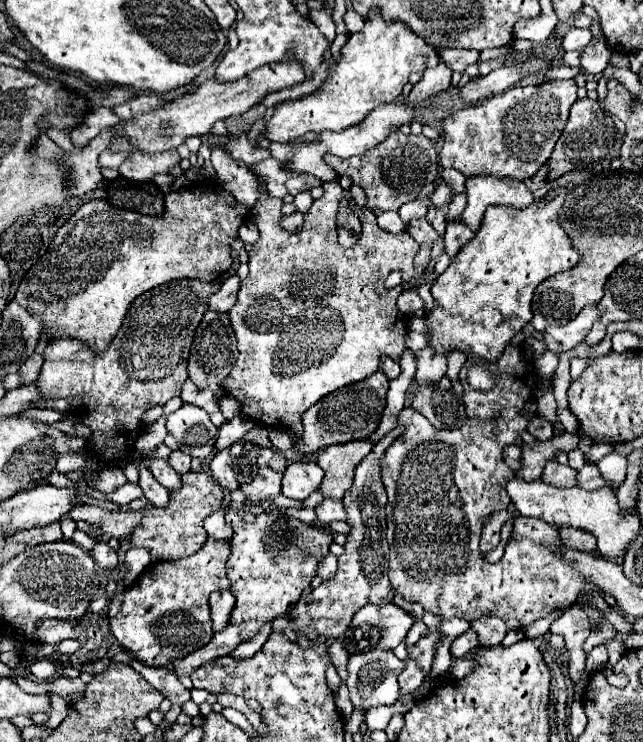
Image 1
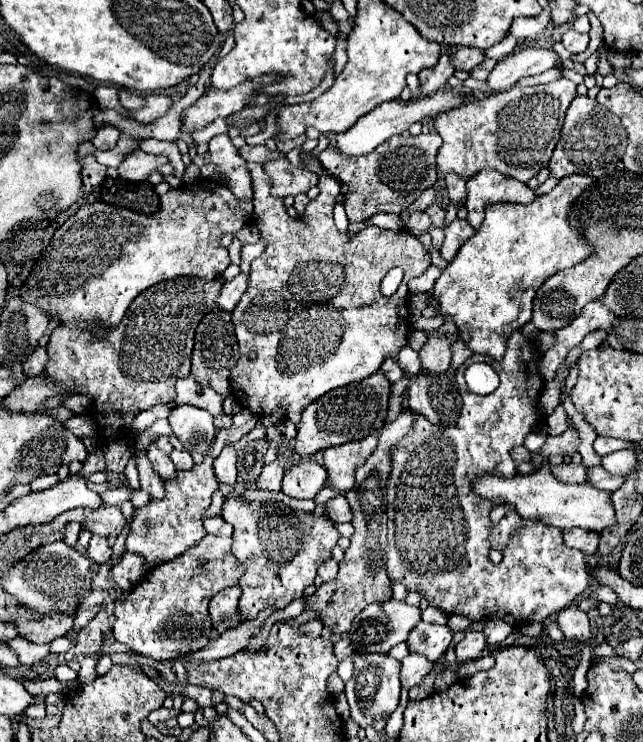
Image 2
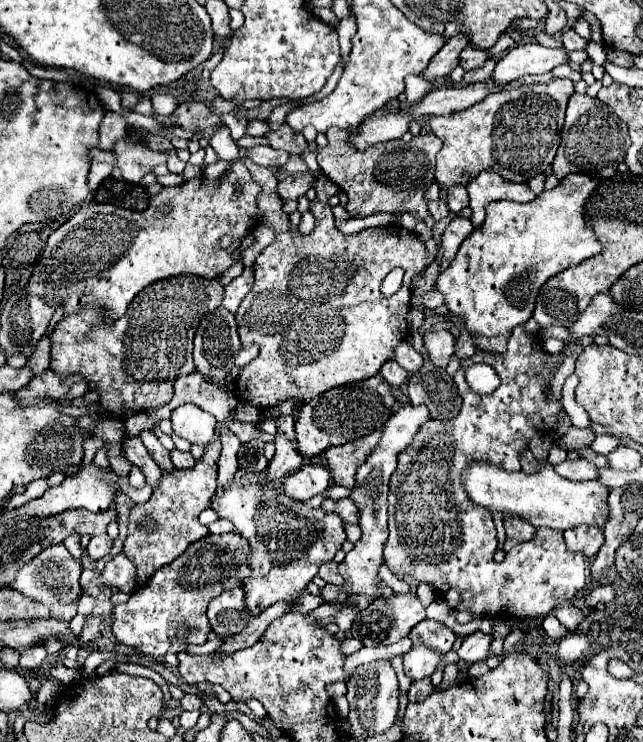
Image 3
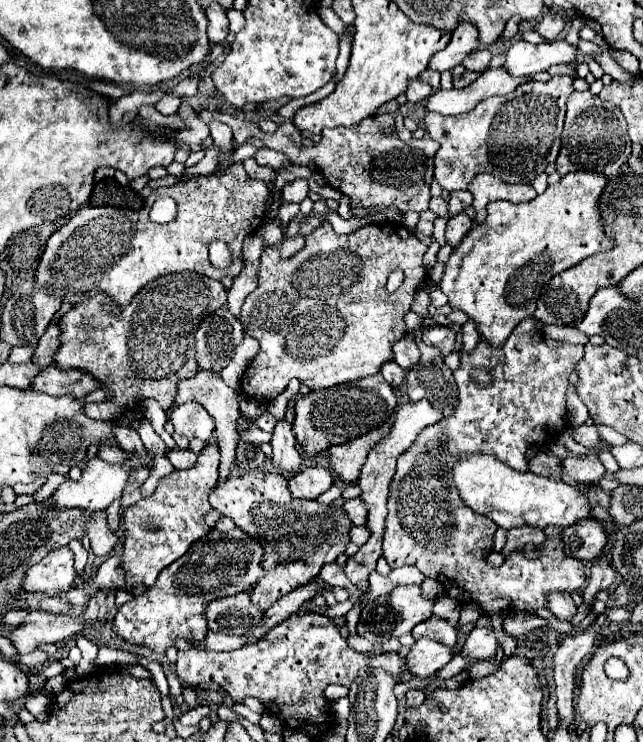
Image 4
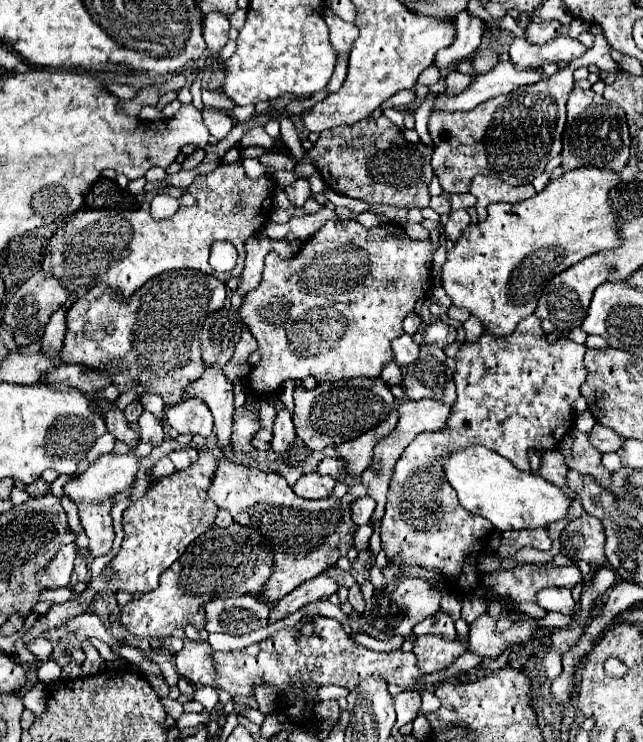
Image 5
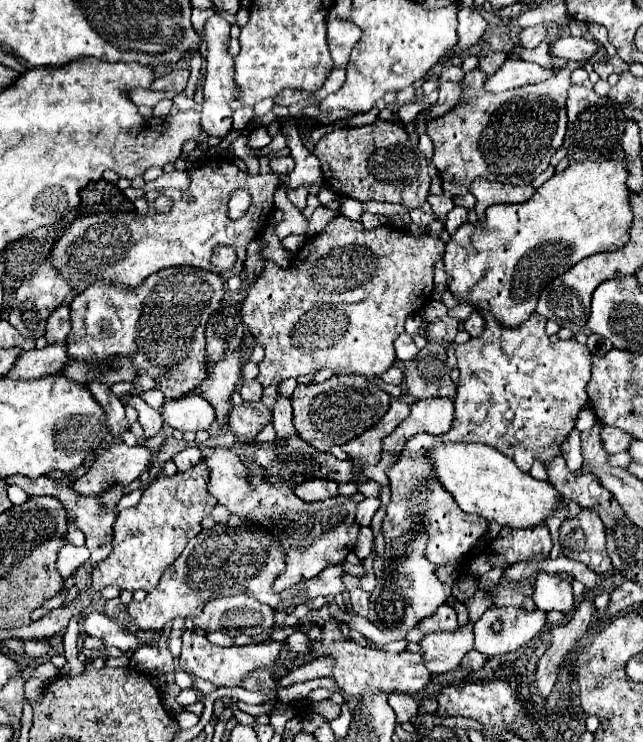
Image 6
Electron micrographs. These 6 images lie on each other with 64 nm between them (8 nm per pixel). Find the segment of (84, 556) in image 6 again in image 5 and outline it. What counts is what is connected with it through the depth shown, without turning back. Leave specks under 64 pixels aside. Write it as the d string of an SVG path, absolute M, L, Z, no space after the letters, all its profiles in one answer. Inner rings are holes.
M66 544L64 548L60 548L56 556L48 562L48 566L36 574L40 586L46 590L68 586L74 570L74 558L76 558L76 544Z

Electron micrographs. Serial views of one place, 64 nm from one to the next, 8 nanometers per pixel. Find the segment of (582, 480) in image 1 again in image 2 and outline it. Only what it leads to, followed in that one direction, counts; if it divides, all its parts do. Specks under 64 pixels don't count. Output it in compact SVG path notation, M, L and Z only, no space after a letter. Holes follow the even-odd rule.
M592 466L592 468L588 468L588 478L586 478L586 482L588 482L588 484L592 484L594 488L610 490L610 492L618 490L618 488L622 486L622 482L624 482L624 480L626 480L626 478L612 476L610 472L604 472L600 466Z

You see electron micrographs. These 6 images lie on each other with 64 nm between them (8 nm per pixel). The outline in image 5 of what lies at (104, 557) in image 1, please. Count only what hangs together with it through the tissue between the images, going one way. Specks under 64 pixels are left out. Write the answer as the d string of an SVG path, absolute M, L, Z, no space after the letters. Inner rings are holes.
M112 498L104 504L78 504L78 514L86 536L90 538L90 552L92 556L108 554L114 542L112 530Z

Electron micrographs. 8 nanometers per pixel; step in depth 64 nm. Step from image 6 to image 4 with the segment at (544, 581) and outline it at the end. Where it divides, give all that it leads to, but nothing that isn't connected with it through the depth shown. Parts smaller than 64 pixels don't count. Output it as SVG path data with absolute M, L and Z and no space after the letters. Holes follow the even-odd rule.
M554 592L548 598L548 610L558 618L570 622L576 616L576 604L568 592Z

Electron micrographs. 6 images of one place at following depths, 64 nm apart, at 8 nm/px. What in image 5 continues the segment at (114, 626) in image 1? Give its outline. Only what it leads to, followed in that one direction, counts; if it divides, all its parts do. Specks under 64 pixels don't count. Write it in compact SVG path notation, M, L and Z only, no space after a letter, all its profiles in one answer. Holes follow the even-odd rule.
M232 524L230 528L210 528L204 536L196 538L186 552L160 576L160 584L156 590L142 594L138 600L132 600L132 604L126 604L120 614L120 624L140 638L156 638L164 640L170 638L176 628L186 628L192 624L198 632L206 626L204 618L204 604L214 598L224 596L240 596L240 594L258 594L258 588L264 586L264 580L268 580L268 574L272 570L272 552L270 546L262 540L262 536L252 530L244 528L240 524Z

